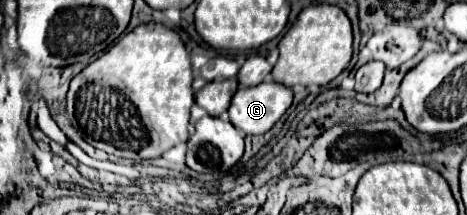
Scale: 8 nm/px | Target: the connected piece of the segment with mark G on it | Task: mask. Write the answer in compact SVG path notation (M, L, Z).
M266 79L256 87L240 87L228 109L230 121L246 135L262 135L288 111L292 99L294 93L274 79Z

